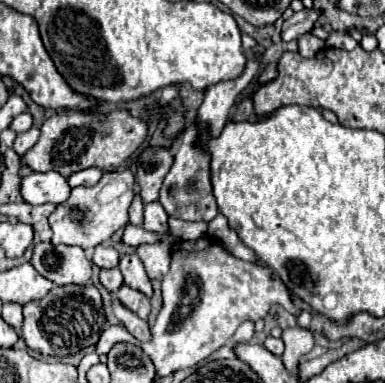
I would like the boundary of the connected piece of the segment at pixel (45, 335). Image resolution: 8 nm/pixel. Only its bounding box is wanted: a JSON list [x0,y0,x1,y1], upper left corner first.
[22,286,104,356]

